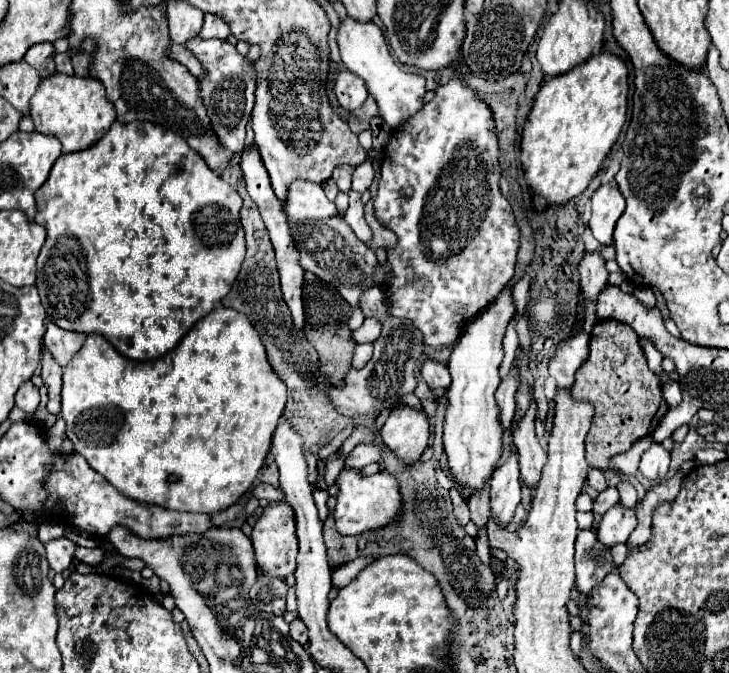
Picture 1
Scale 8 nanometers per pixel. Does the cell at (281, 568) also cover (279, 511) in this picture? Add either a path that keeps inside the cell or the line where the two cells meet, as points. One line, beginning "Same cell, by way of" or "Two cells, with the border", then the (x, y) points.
Same cell, by way of (282, 570), (272, 570), (276, 536)

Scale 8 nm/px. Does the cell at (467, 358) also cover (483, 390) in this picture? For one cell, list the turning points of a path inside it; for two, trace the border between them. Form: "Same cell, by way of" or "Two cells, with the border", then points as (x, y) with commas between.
Same cell, by way of (481, 375)

